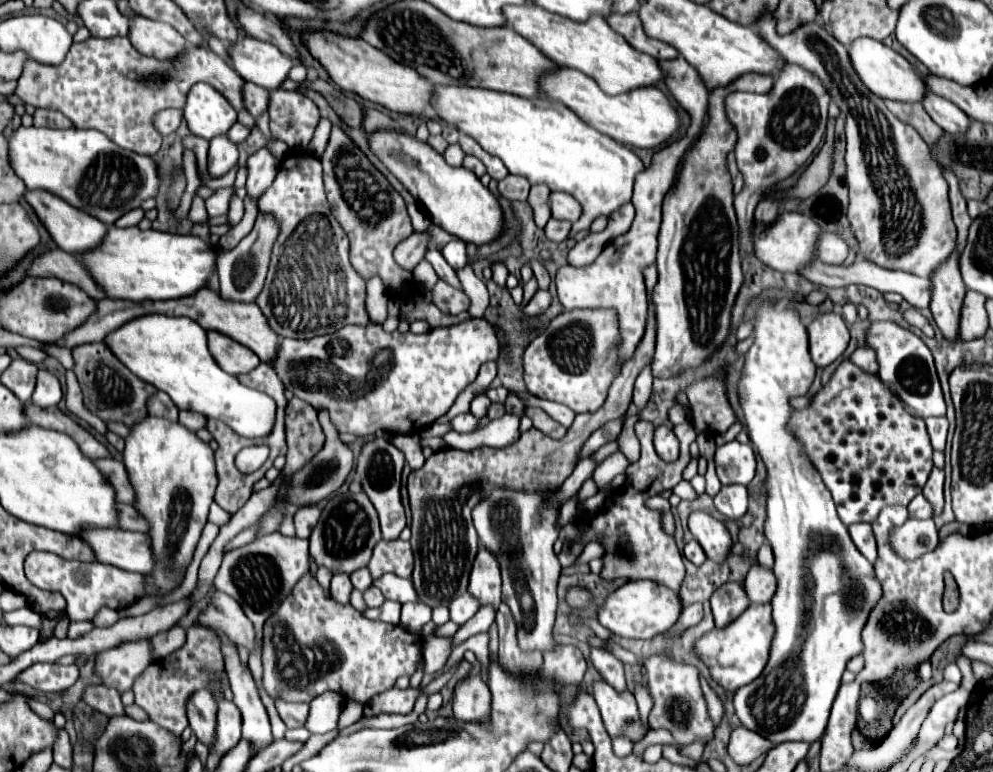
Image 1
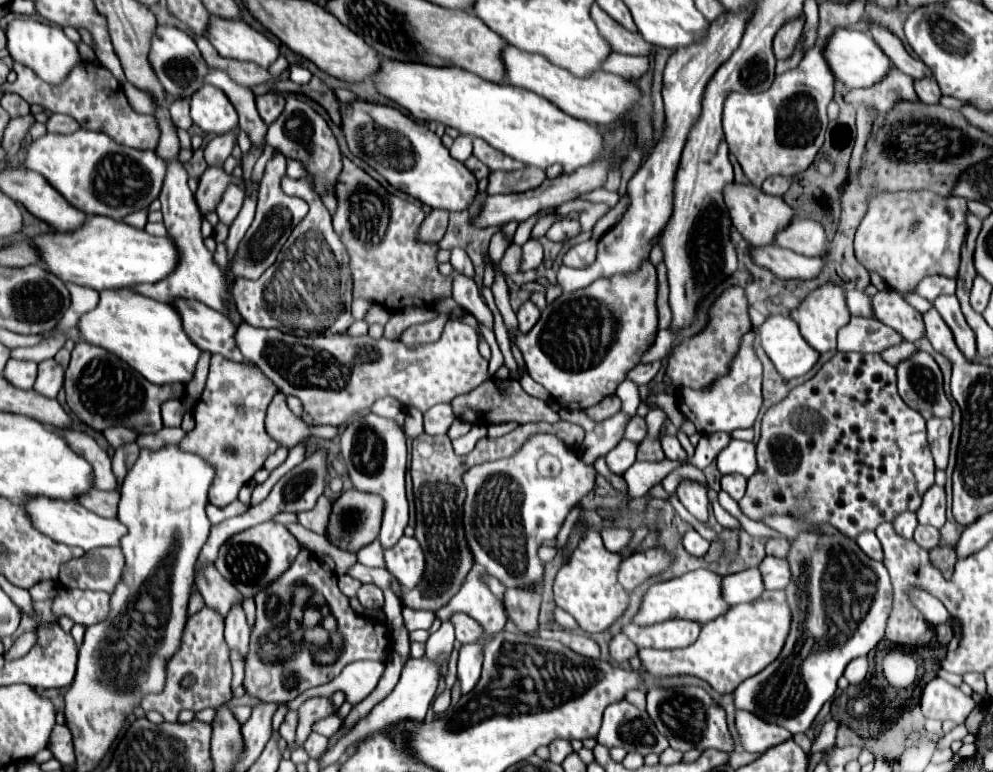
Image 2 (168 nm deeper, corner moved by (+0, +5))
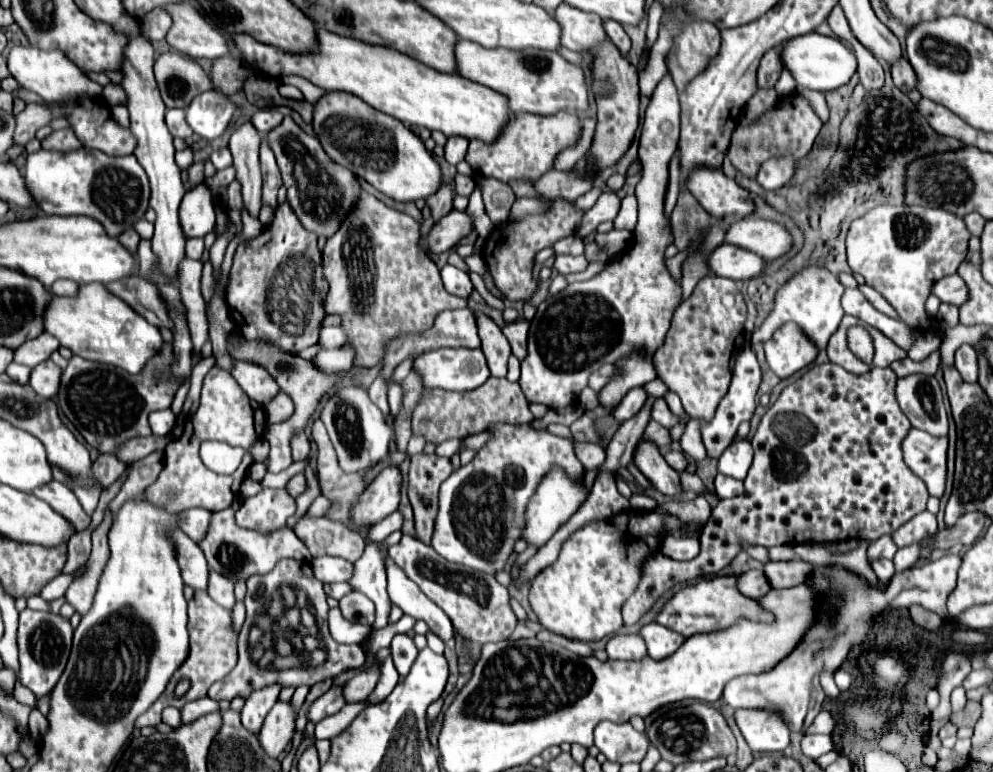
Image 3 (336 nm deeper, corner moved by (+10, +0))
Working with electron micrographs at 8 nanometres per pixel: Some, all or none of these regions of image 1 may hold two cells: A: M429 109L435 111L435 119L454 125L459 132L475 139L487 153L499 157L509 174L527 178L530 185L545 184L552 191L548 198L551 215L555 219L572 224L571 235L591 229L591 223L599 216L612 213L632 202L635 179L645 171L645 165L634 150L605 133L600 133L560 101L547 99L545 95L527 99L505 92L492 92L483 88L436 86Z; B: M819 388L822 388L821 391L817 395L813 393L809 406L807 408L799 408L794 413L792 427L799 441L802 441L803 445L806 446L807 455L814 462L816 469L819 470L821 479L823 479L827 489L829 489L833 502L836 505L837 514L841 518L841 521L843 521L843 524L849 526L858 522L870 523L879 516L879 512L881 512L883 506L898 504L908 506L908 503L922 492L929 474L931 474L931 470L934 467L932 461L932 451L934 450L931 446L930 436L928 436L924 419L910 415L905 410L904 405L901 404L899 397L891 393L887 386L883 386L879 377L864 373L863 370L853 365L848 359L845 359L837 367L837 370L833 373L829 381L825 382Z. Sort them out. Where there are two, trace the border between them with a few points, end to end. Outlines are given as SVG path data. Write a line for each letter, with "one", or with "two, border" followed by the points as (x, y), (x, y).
A: two, border (552, 192), (566, 192), (579, 203), (581, 214), (572, 224)
B: one

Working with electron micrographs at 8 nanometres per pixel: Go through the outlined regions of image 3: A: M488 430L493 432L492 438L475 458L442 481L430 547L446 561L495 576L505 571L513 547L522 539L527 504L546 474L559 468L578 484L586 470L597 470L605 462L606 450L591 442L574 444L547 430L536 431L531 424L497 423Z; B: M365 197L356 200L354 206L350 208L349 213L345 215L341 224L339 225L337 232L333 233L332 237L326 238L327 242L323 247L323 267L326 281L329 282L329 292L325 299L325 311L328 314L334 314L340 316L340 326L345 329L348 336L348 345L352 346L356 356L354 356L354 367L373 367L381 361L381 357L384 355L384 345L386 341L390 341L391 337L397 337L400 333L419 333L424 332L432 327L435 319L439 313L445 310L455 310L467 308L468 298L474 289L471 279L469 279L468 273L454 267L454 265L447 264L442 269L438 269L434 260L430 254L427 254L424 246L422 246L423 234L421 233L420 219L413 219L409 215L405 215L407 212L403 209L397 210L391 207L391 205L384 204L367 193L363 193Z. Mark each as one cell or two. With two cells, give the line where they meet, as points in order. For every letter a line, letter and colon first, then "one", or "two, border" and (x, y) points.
A: two, border (574, 444), (574, 453), (586, 469)
B: two, border (440, 269), (439, 276), (443, 286), (456, 296), (467, 299)

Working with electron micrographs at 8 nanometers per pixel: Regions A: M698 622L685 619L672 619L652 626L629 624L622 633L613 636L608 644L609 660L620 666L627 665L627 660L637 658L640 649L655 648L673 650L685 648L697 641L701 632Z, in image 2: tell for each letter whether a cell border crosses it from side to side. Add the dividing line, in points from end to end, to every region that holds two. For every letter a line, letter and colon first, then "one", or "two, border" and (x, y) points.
A: two, border (622, 634), (625, 634), (640, 648)

